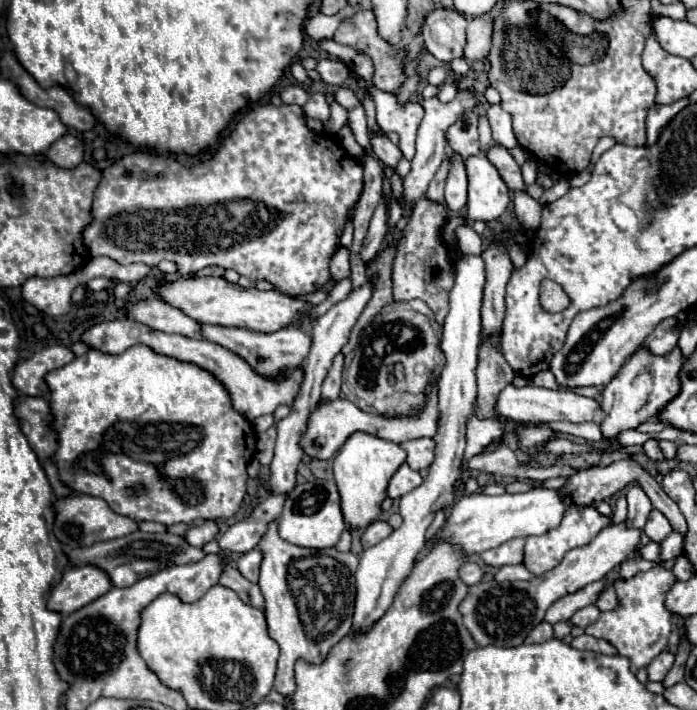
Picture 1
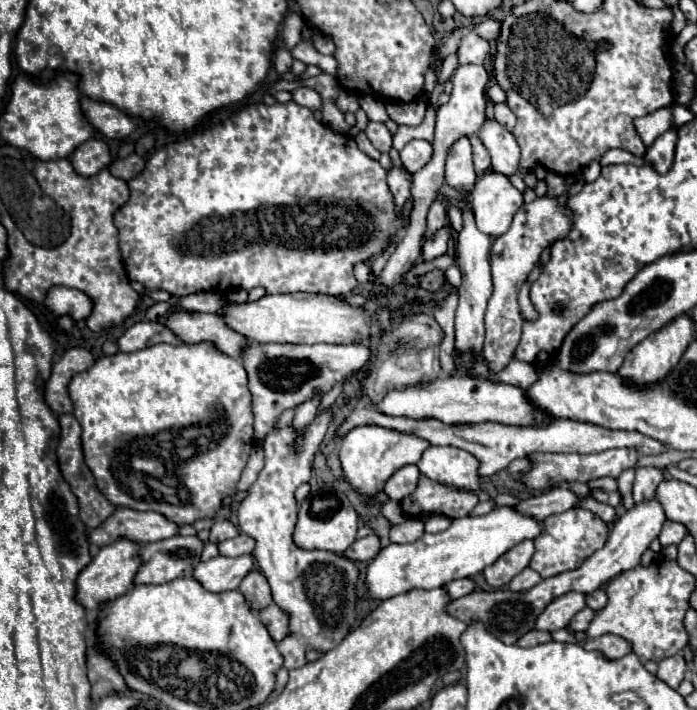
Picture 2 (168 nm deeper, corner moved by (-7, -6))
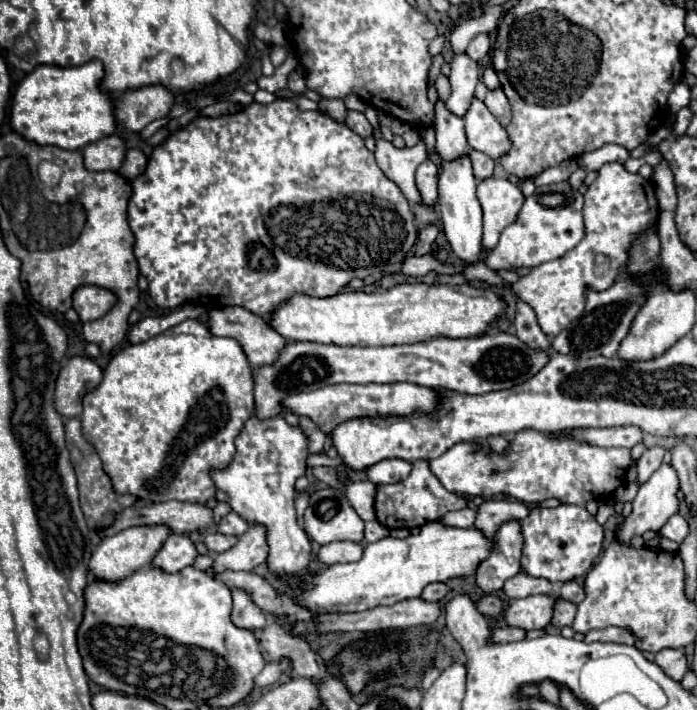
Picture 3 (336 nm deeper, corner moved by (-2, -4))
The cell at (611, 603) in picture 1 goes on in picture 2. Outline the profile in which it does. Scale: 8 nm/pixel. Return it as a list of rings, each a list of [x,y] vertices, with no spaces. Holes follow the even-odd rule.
[[[596,589],[596,591],[592,591],[592,593],[586,595],[586,607],[594,609],[594,611],[602,609],[606,605],[606,601],[608,601],[608,597],[606,597],[604,589]]]

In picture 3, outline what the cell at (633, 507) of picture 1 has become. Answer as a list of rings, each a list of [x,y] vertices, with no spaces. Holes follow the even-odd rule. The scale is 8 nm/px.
[[[651,447],[643,453],[643,457],[637,461],[637,485],[643,485],[663,463],[665,449],[663,447]]]

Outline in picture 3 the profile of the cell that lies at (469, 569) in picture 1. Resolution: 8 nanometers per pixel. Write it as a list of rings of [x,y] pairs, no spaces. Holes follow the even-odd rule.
[[[431,583],[431,585],[427,585],[423,589],[421,599],[425,599],[425,601],[441,601],[447,593],[449,593],[449,587],[445,583]]]

